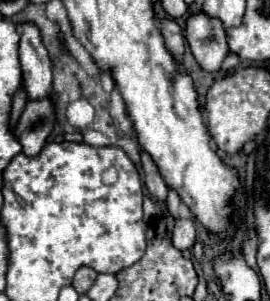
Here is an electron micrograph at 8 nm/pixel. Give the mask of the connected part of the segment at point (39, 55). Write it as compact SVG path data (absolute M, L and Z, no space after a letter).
M20 24L20 64L28 98L46 98L52 92L52 66L36 24Z

